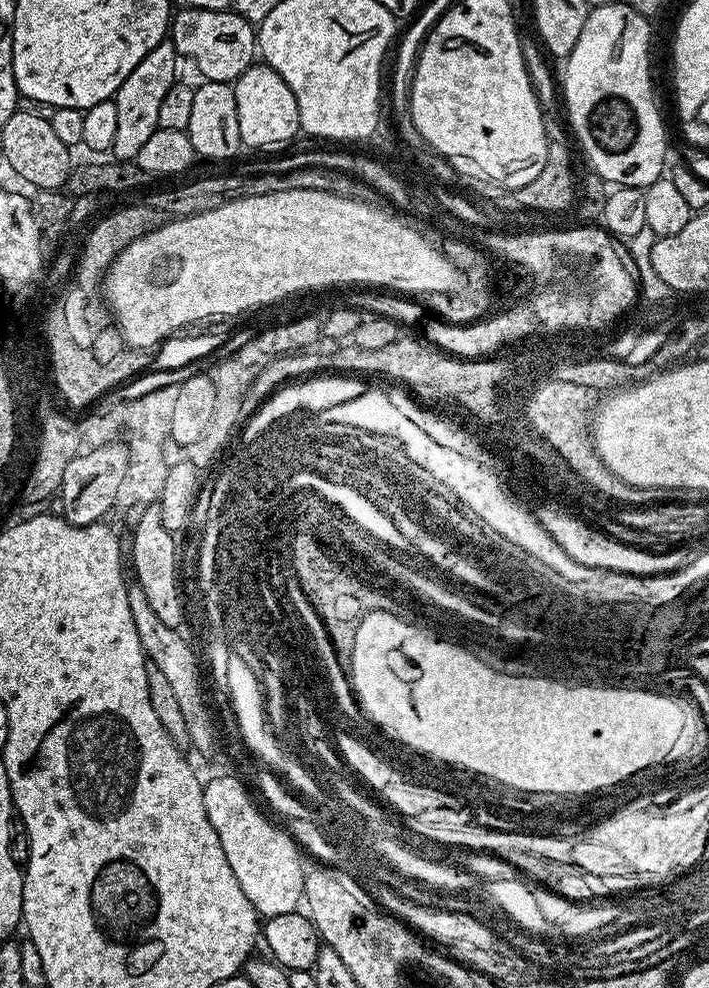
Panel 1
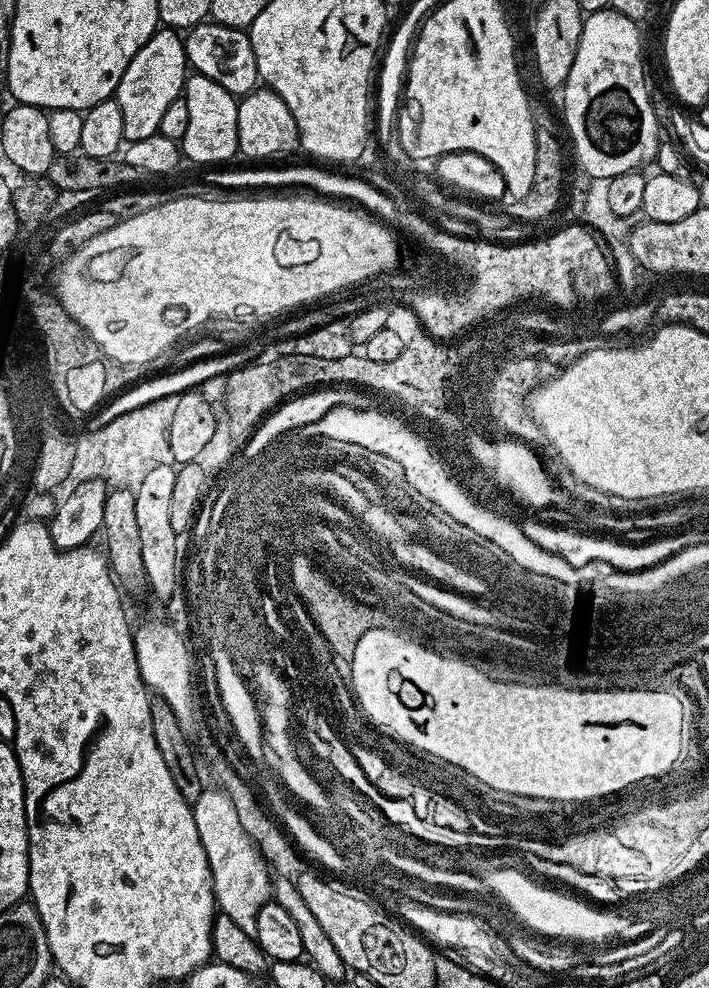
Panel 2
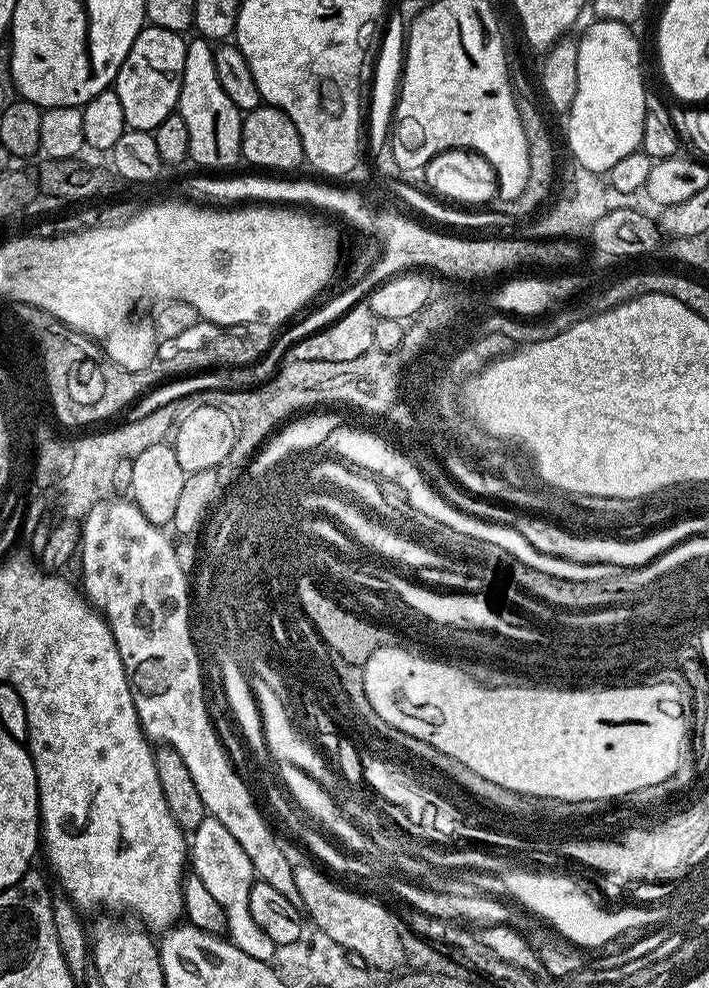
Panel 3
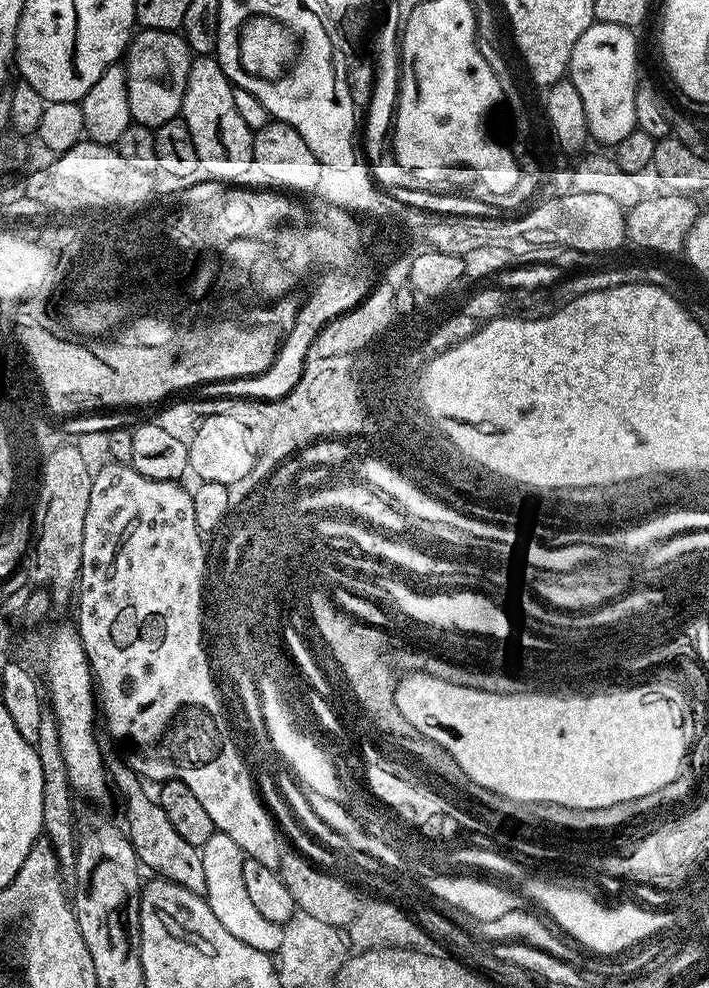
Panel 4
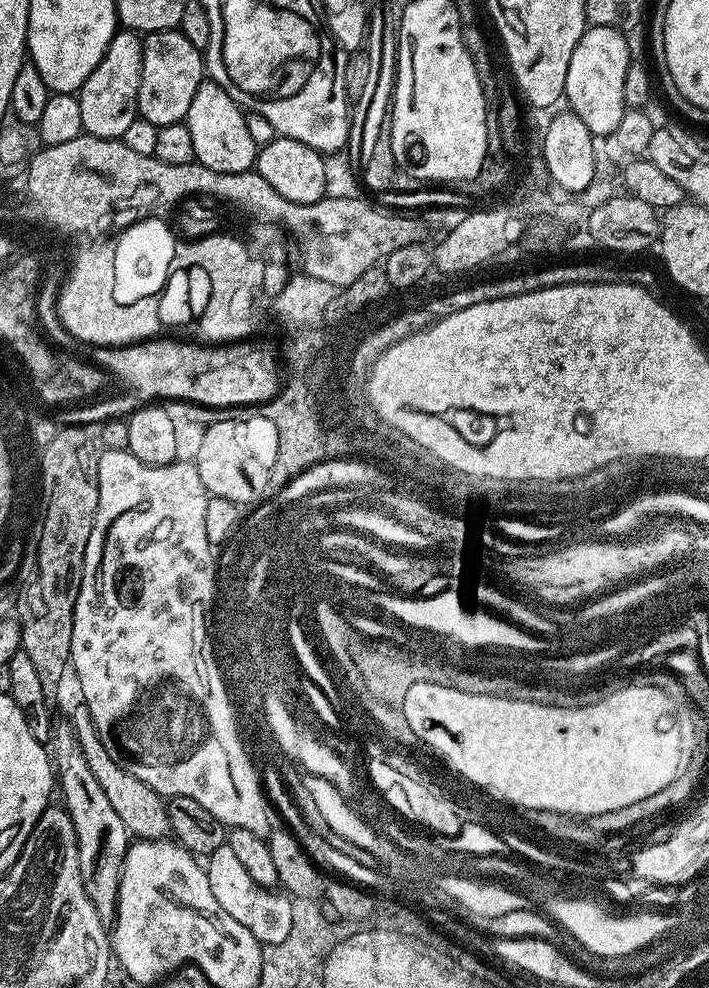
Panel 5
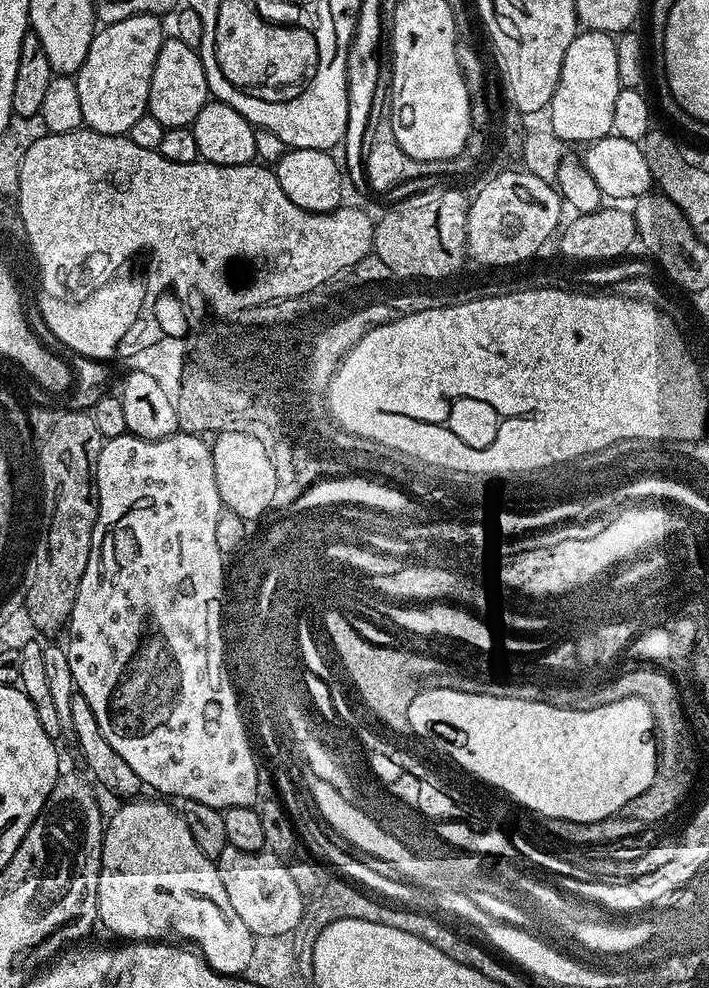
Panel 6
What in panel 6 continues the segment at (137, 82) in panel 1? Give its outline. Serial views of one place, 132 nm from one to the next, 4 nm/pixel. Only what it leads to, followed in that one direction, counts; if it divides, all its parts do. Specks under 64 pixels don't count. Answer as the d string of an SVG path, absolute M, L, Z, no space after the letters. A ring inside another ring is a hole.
M165 38L162 50L158 50L158 62L154 62L154 74L150 78L150 98L147 115L158 118L166 128L186 128L198 118L204 104L209 103L210 93L206 82L206 70L197 49L186 42Z

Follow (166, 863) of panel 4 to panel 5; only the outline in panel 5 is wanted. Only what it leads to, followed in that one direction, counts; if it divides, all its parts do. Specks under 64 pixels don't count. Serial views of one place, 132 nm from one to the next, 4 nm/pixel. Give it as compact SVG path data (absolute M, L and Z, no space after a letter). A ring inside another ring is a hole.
M85 723L85 728L81 727L78 735L82 750L86 754L86 762L90 762L90 771L94 773L94 779L102 785L110 806L118 810L118 818L122 818L122 826L126 826L128 833L141 840L165 839L170 832L165 797L157 794L150 786L146 786L142 778L134 778L134 774L130 774L122 766L118 766L114 758L110 758L106 746L102 746L100 736L92 723Z

